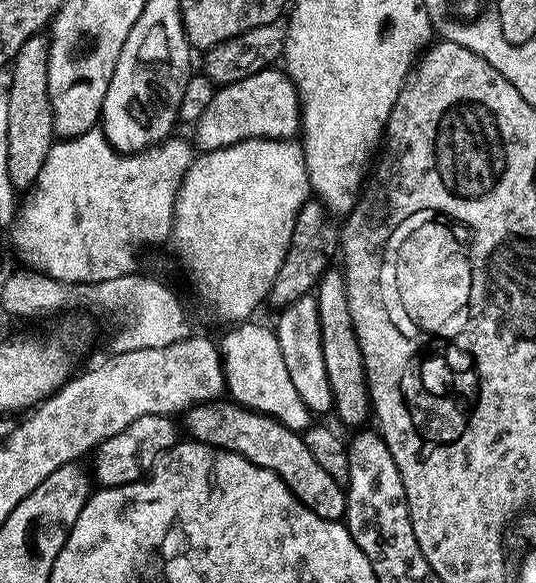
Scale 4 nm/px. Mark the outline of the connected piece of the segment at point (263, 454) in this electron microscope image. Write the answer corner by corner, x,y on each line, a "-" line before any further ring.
219,399
204,405
193,405
192,408
185,410
185,417
185,432
187,429
190,432
187,434
193,440
200,441
203,445
215,445
218,449
227,449
233,453
238,453
244,459
272,471
289,487
294,498
300,503
304,503
304,507
308,507
308,511
320,515
320,519
342,521
345,518
346,490
344,486
332,479
332,475
328,475
328,471
324,471
324,467
320,467
320,463
316,463
316,459
312,459
312,451
308,451
306,438
303,434
293,433
288,427
279,423
277,419
269,417
267,413
258,413
254,409
246,409
242,405
234,404
229,399

